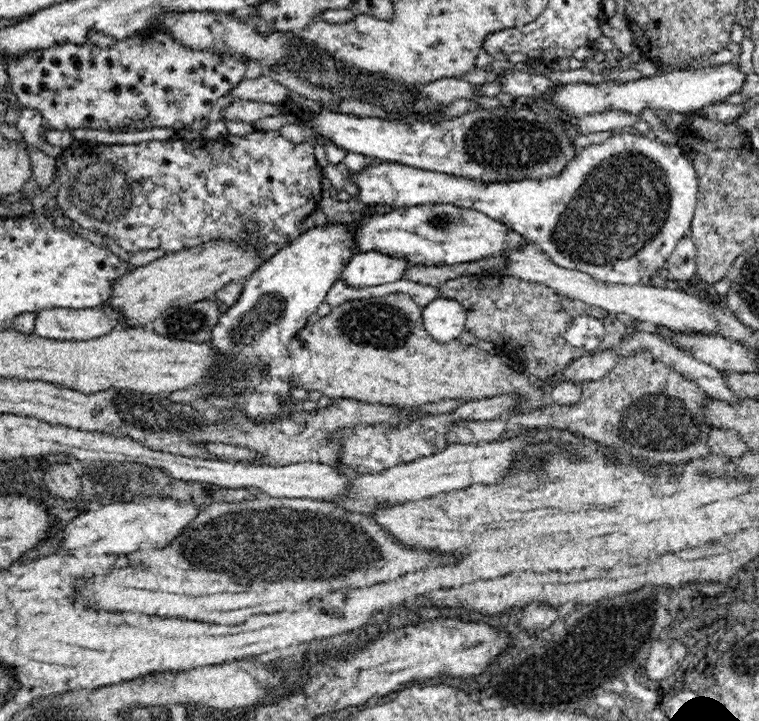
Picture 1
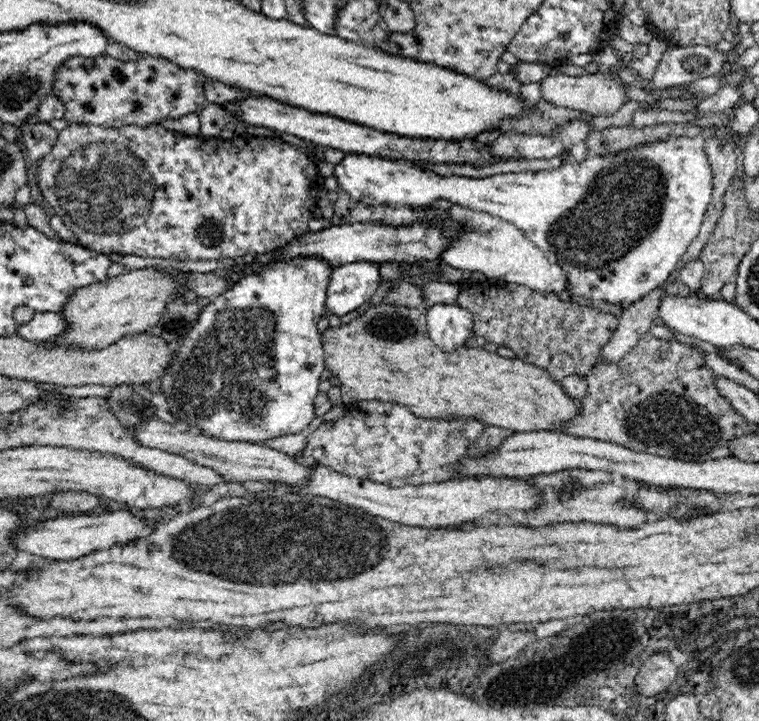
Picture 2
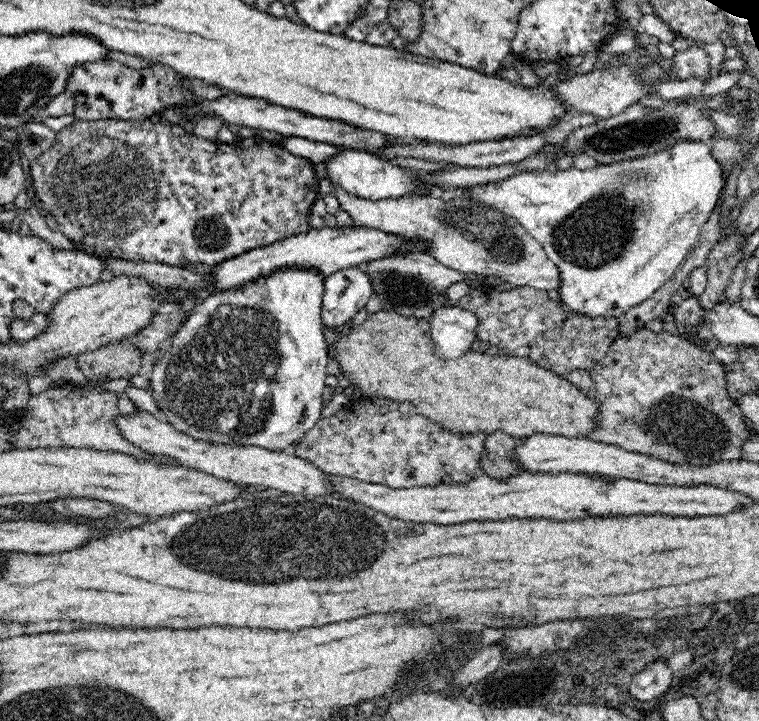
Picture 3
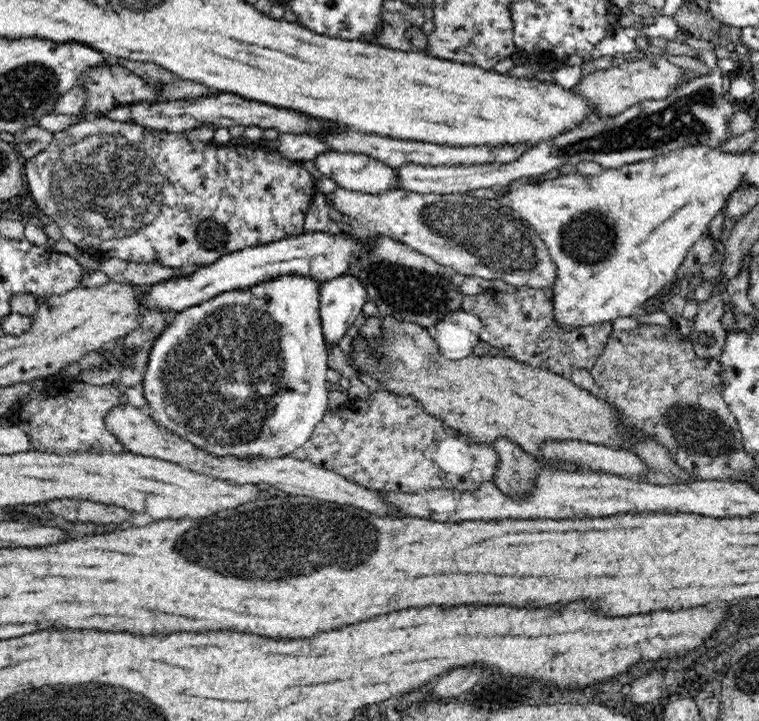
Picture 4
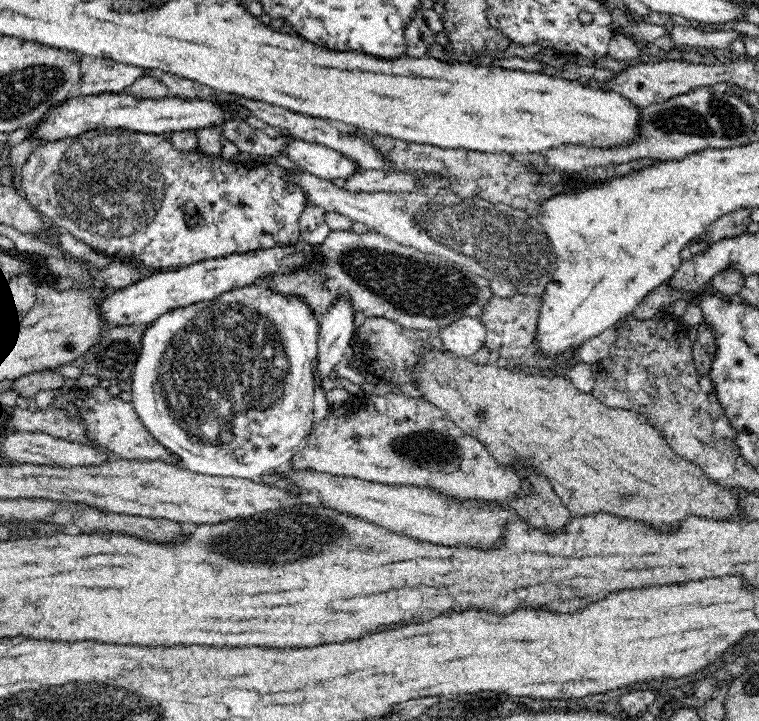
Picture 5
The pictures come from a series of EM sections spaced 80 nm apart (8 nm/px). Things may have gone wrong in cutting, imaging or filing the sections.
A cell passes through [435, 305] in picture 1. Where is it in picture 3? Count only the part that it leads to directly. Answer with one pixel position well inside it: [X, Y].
[454, 331]

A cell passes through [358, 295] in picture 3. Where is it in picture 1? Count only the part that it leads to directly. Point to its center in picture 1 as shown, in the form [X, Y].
[366, 270]

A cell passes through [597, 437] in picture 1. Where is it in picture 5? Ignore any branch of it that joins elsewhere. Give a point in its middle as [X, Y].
[651, 370]

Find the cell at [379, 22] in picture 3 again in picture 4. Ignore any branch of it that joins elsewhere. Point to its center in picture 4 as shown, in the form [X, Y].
[398, 16]

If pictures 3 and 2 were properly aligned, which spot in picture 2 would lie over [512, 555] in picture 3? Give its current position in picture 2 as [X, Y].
[512, 555]

